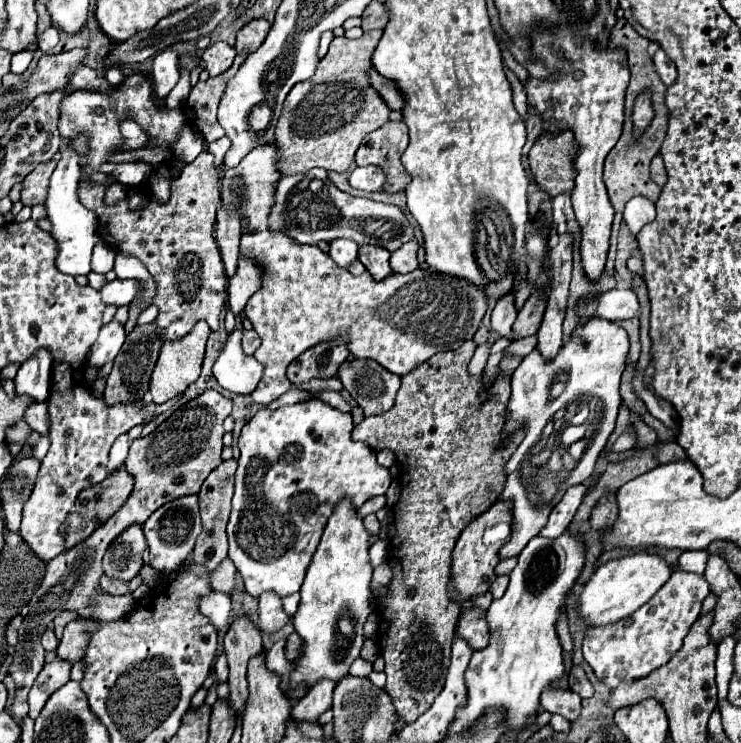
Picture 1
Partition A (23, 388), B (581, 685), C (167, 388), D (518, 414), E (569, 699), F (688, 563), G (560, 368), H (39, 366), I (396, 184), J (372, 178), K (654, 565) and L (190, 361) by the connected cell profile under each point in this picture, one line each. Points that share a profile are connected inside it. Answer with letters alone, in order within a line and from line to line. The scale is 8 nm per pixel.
A H
B
C L
D G
E
F
I
J
K

